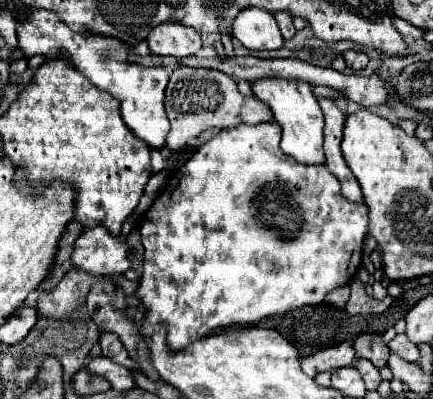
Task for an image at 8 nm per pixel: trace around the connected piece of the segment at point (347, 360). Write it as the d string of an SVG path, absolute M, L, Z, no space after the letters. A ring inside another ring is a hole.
M341 342L341 346L329 346L325 350L319 350L317 354L303 358L303 372L313 378L317 372L323 372L323 370L351 366L353 360L355 360L353 346L349 342Z

